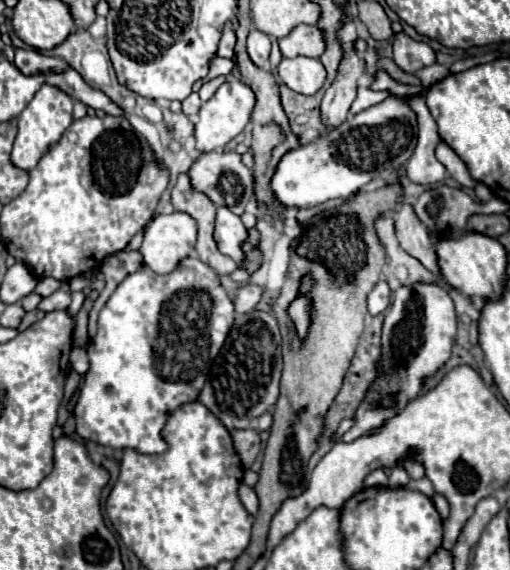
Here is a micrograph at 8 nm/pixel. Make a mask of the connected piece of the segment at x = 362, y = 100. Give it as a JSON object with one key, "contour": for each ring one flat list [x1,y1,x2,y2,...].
{"contour":[[358,84,358,96,356,96,356,100,352,102,350,112,352,112,352,114,358,114,358,112,362,112,364,108,376,106,376,104,382,102,384,98,386,98,386,92,374,92,374,90,370,90,366,84]]}

